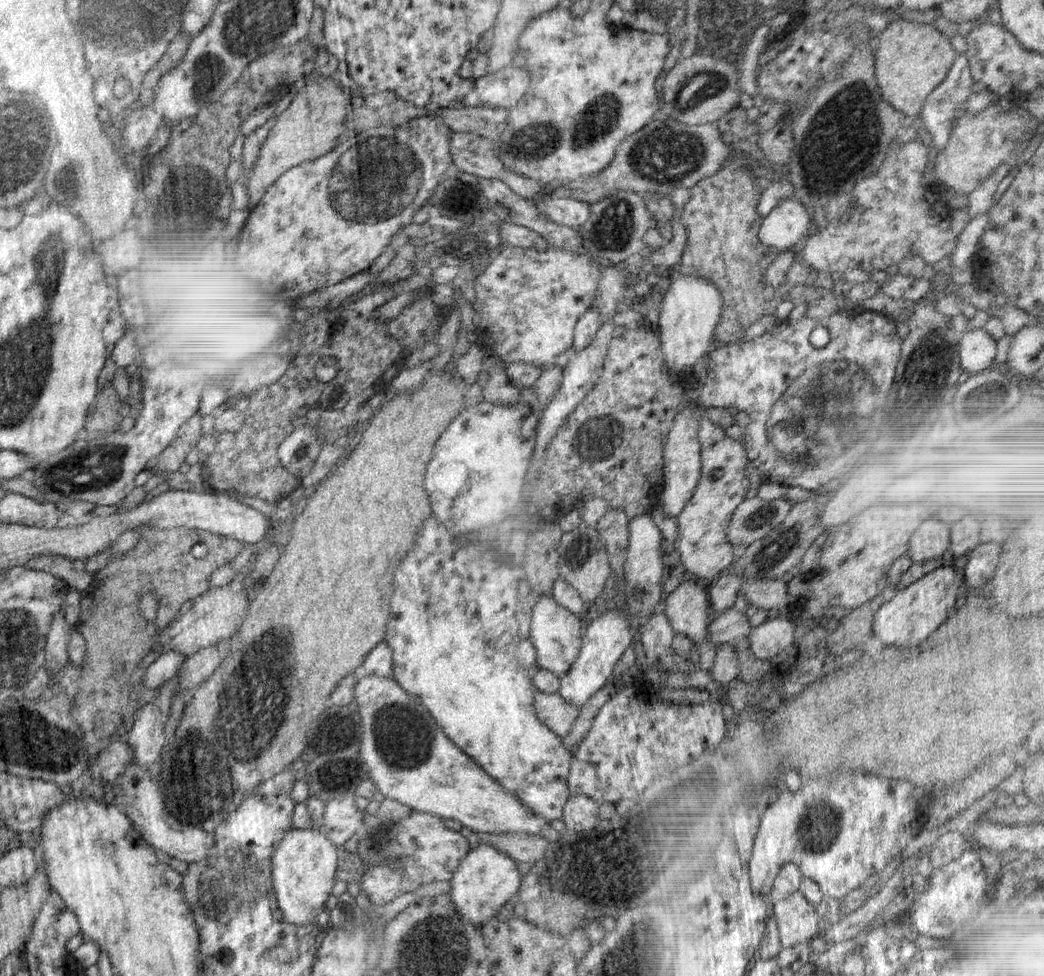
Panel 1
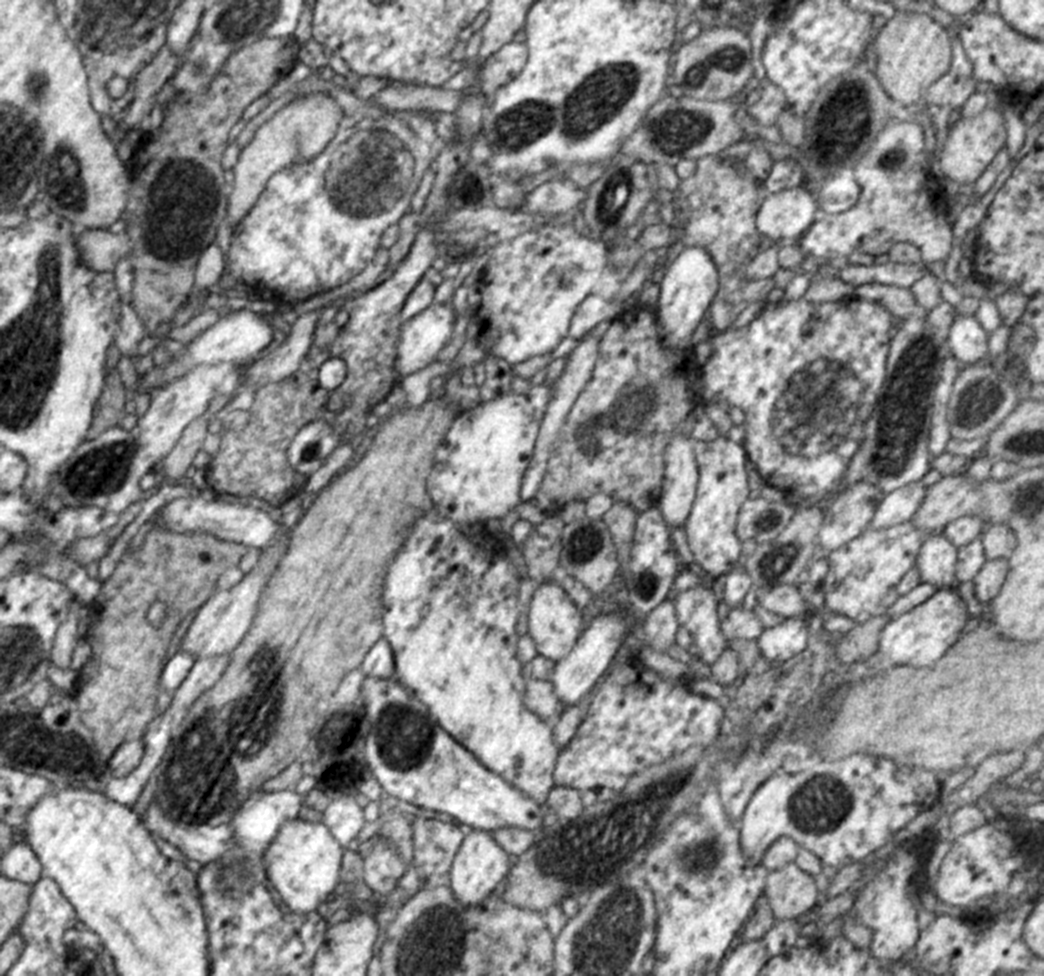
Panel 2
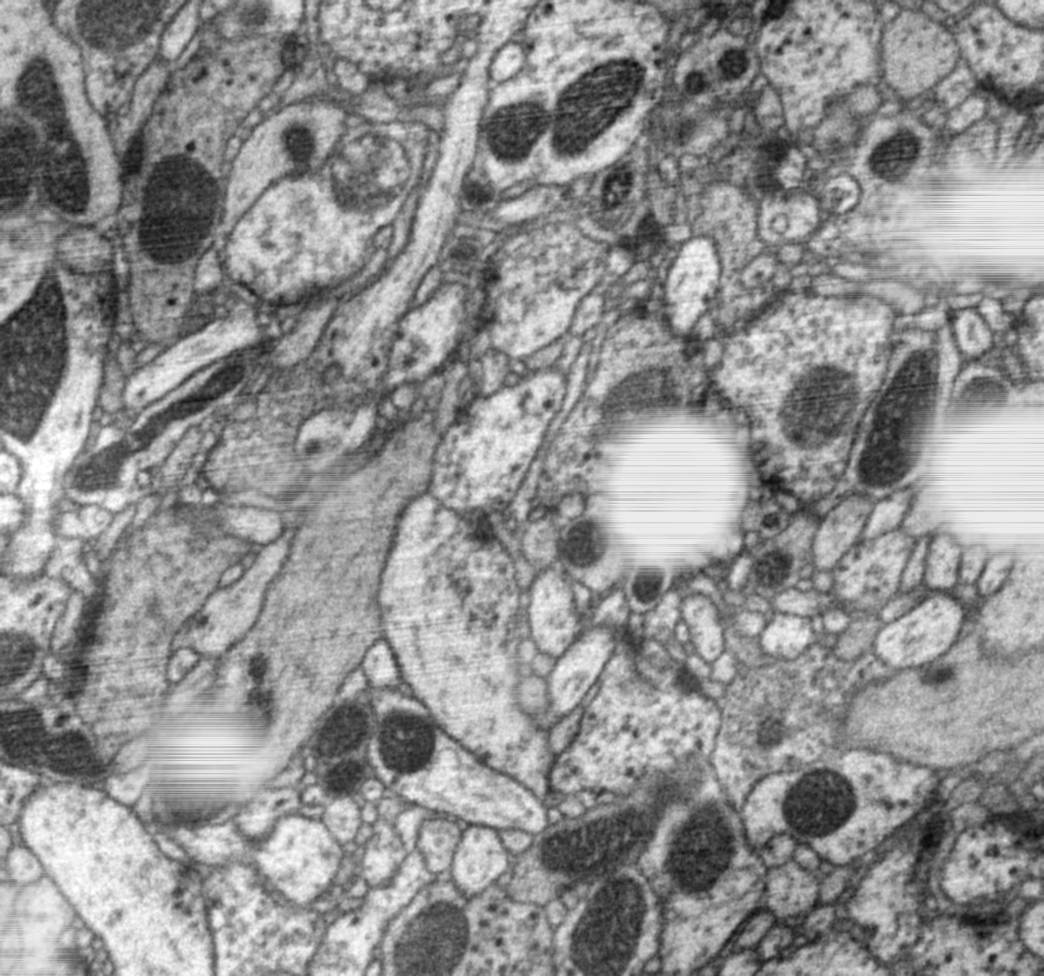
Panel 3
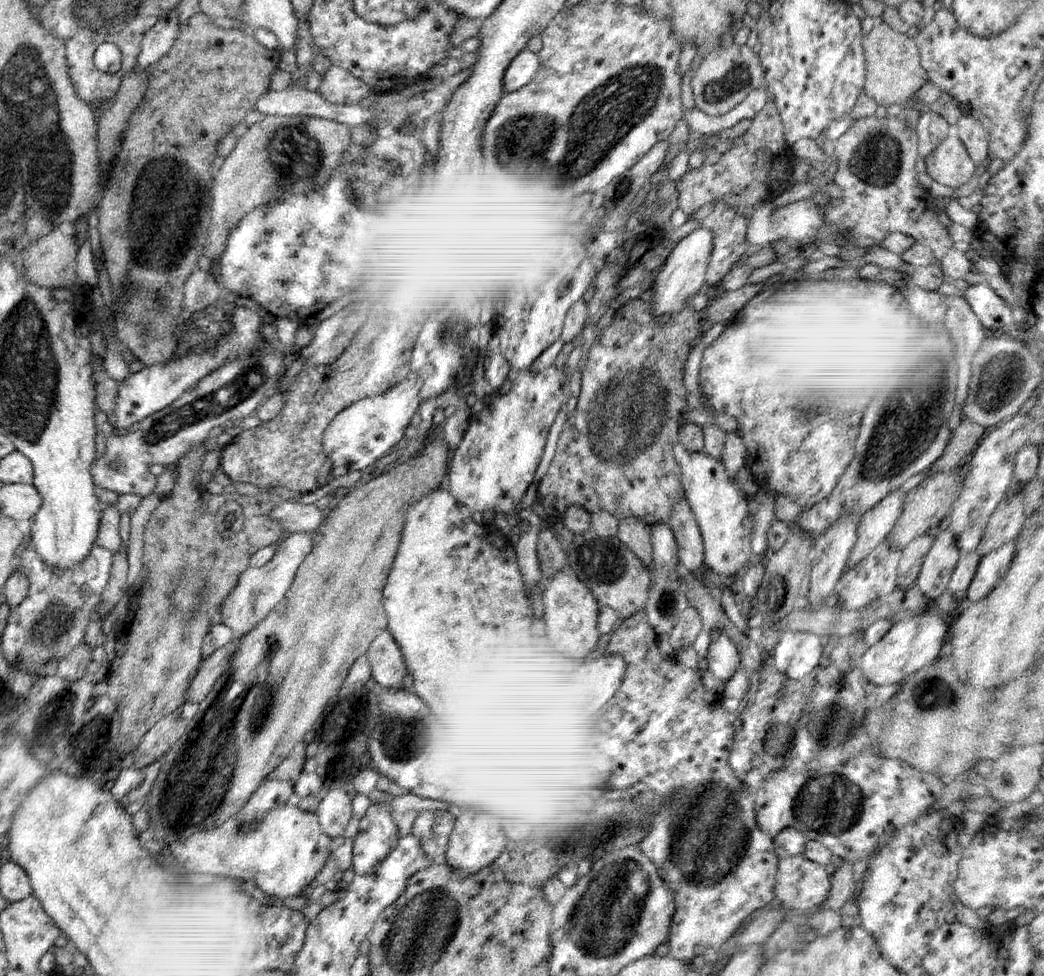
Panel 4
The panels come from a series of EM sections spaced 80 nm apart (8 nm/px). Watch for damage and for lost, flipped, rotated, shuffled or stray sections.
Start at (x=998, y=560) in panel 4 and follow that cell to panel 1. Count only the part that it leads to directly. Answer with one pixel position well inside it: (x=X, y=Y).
(x=980, y=569)

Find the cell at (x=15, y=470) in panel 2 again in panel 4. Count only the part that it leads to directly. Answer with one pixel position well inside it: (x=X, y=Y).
(x=15, y=470)

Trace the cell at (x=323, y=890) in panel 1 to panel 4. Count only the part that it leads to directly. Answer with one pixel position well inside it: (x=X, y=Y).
(x=285, y=852)

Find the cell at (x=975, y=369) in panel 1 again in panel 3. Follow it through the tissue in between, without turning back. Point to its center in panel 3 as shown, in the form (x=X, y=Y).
(x=974, y=338)

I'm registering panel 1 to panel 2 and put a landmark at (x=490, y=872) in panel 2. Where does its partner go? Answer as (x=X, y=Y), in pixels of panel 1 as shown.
(x=501, y=880)

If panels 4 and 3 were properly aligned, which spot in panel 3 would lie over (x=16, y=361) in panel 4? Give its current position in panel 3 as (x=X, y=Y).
(x=30, y=348)

